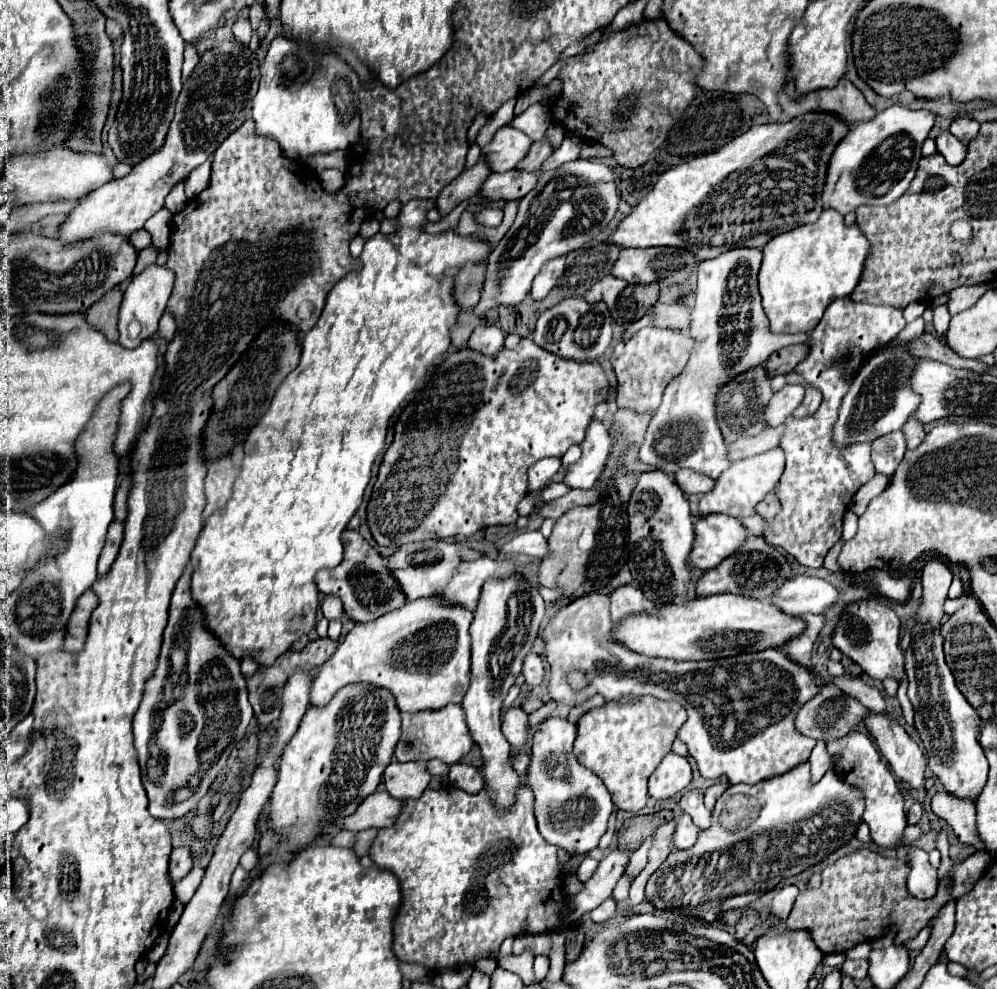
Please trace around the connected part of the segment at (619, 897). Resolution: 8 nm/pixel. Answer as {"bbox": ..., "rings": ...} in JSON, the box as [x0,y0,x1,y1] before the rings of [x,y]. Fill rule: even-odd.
{"bbox":[612,877,630,901],"rings":[[[622,877],[622,879],[616,883],[612,897],[614,897],[616,901],[626,901],[626,897],[628,897],[628,889],[630,889],[630,881],[628,881],[626,877]]]}

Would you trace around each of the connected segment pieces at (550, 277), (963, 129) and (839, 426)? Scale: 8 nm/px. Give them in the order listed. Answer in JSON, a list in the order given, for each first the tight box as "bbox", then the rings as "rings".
[{"bbox":[532,257,564,301],"rings":[[[564,257],[562,259],[554,259],[554,263],[546,263],[546,267],[542,267],[542,271],[536,275],[534,283],[532,283],[532,299],[534,301],[542,301],[550,289],[556,285],[556,281],[562,277],[564,273]]]},{"bbox":[950,117,980,145],"rings":[[[958,117],[950,125],[950,133],[958,137],[964,145],[968,145],[978,135],[978,131],[980,131],[980,123],[972,117]]]},{"bbox":[834,317,924,447],"rings":[[[918,317],[916,321],[908,323],[904,331],[890,341],[882,351],[876,351],[872,357],[868,357],[854,379],[854,385],[842,399],[840,415],[834,425],[834,441],[844,447],[846,443],[858,443],[858,441],[874,441],[880,435],[892,433],[896,429],[902,429],[906,419],[918,409],[920,395],[910,385],[910,375],[916,367],[916,357],[910,353],[910,343],[918,339],[924,333],[924,321]]]}]

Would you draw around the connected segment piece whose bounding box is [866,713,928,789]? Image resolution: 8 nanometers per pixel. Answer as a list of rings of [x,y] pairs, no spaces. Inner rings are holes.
[[[874,713],[866,717],[866,727],[876,739],[878,749],[890,763],[894,775],[912,789],[922,789],[926,783],[924,771],[928,767],[928,759],[904,727],[900,727],[890,715]]]

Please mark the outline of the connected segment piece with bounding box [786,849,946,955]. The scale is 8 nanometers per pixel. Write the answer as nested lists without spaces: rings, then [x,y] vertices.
[[[856,849],[850,851],[848,855],[840,857],[836,863],[828,865],[822,871],[822,883],[816,889],[806,889],[796,897],[796,903],[786,919],[786,925],[790,929],[810,929],[818,949],[824,955],[830,953],[846,953],[848,949],[856,947],[858,943],[864,941],[874,941],[878,937],[882,937],[882,933],[886,933],[888,929],[894,929],[894,945],[902,945],[906,939],[914,937],[922,927],[926,927],[926,923],[938,913],[938,909],[944,905],[946,895],[940,891],[936,897],[932,899],[916,899],[906,891],[906,861],[894,859],[894,857],[882,857],[876,851],[870,849]]]

